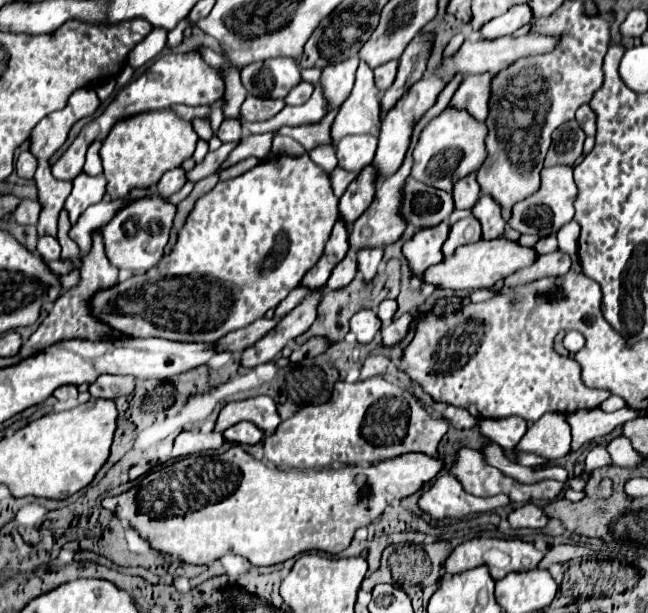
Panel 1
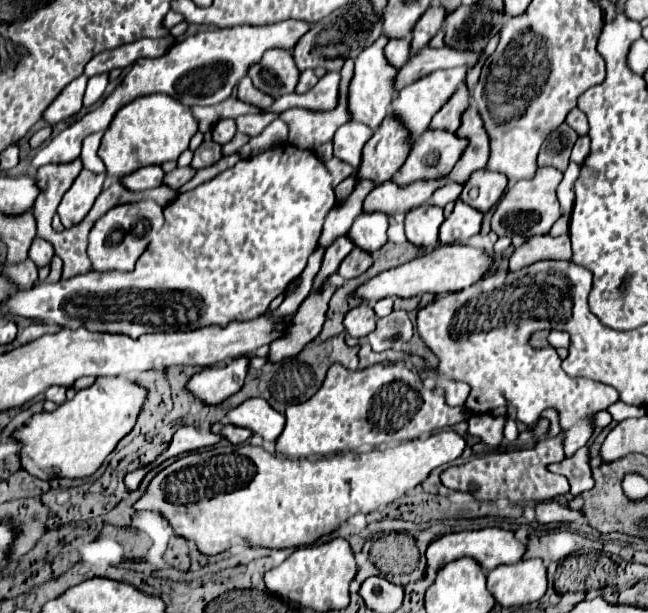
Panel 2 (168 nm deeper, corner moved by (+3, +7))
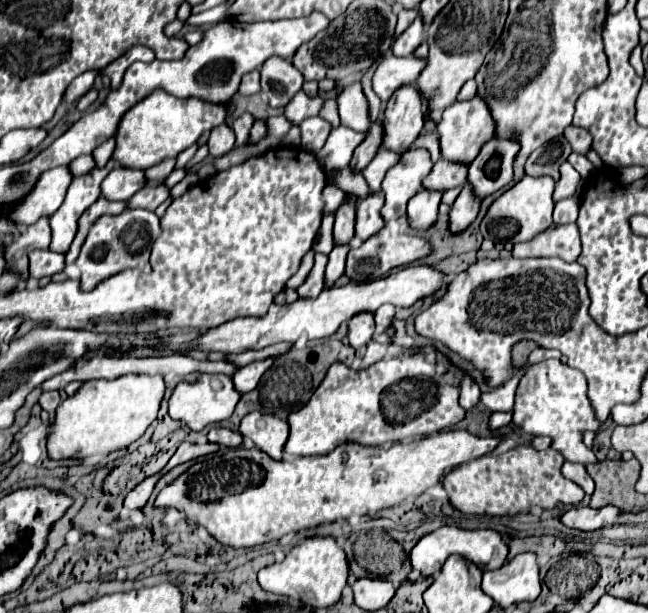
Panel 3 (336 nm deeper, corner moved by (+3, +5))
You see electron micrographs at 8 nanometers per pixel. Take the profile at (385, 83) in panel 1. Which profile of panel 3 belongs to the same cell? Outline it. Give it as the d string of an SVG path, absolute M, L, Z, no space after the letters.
M418 16L394 42L392 52L396 56L410 56L422 42L424 42L424 24L422 24L422 16Z

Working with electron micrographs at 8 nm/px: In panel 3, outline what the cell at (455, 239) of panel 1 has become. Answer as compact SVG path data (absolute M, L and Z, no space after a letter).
M466 182L462 192L458 194L456 202L452 204L452 210L450 210L450 230L454 234L466 230L474 222L474 218L478 216L478 206L480 206L480 198L474 198L474 192L470 190L470 184Z

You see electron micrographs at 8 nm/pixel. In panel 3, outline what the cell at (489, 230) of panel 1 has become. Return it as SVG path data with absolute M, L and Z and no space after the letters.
M492 138L482 146L478 158L470 162L468 182L474 186L474 194L486 198L512 180L512 164L518 154L518 144L506 138Z

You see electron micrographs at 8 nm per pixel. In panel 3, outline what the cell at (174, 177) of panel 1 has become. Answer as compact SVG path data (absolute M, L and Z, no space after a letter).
M118 166L102 180L102 196L106 200L130 200L142 186L144 186L142 170Z

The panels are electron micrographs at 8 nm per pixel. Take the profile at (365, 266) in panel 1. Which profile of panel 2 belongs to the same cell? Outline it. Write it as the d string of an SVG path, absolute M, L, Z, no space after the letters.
M374 212L374 214L358 216L354 226L350 228L348 236L350 236L350 240L354 240L354 246L374 254L376 250L380 250L386 244L386 240L388 240L386 230L388 230L388 216Z

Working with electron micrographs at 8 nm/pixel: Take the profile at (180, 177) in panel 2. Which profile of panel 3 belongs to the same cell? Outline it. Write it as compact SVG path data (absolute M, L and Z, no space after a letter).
M164 184L156 188L142 188L138 190L138 194L134 194L134 198L128 200L128 208L142 208L154 212L166 198L168 198L168 188Z

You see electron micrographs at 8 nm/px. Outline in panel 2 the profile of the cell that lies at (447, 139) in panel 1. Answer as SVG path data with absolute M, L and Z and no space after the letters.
M426 130L412 140L410 156L406 156L406 162L392 180L396 184L410 184L412 180L438 180L438 176L448 176L464 150L466 138L446 130Z

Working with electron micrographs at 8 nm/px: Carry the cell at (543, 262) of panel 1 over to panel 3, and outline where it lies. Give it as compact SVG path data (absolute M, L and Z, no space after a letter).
M564 224L558 228L548 228L542 234L536 234L528 242L514 246L514 258L542 258L556 256L566 262L574 262L580 256L580 234L576 224Z

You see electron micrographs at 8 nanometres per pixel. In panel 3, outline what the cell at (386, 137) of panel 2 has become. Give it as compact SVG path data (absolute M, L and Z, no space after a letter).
M402 86L390 98L384 114L384 142L382 146L394 152L406 152L418 138L424 126L422 94L414 86Z

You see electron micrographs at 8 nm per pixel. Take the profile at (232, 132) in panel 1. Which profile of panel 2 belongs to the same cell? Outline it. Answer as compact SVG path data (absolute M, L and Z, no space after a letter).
M220 120L214 128L212 128L212 140L218 144L226 144L234 138L236 134L236 122L234 120Z

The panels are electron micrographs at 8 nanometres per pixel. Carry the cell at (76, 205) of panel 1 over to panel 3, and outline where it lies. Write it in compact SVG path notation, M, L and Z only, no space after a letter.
M108 164L104 168L96 168L86 176L78 176L72 180L68 194L62 202L62 206L58 208L56 214L50 216L50 228L52 228L52 242L48 250L66 254L66 250L70 248L74 234L78 230L78 218L82 216L82 212L94 204L100 196L100 184L108 174Z

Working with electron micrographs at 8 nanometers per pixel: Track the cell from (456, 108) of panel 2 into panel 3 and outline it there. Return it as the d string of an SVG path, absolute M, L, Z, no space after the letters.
M428 120L426 122L426 130L428 134L426 136L420 136L418 140L414 140L414 146L410 146L412 150L414 148L424 148L430 152L430 158L434 158L434 162L440 158L440 148L438 148L438 138L434 138L434 120Z

